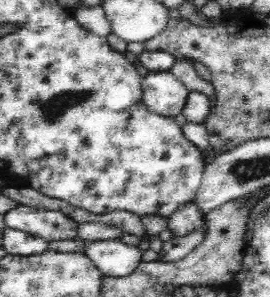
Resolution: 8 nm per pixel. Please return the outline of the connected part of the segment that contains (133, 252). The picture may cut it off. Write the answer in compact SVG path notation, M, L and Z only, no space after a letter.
M119 239L86 242L85 250L85 254L105 277L129 276L142 263L139 249L129 246Z

